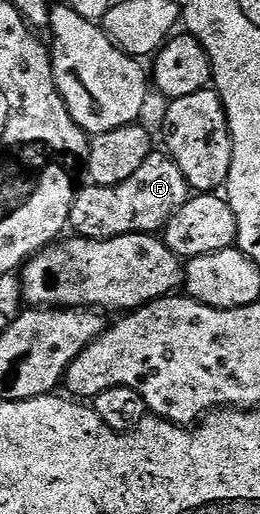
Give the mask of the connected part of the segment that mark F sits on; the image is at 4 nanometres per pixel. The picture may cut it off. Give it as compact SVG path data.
M160 149L153 150L152 155L146 157L146 161L142 161L142 166L127 181L109 187L87 186L81 186L77 190L68 218L68 227L76 230L73 232L82 239L113 239L123 235L150 235L163 232L172 214L190 198L190 188L186 177L182 177L182 169L178 169L174 160Z

